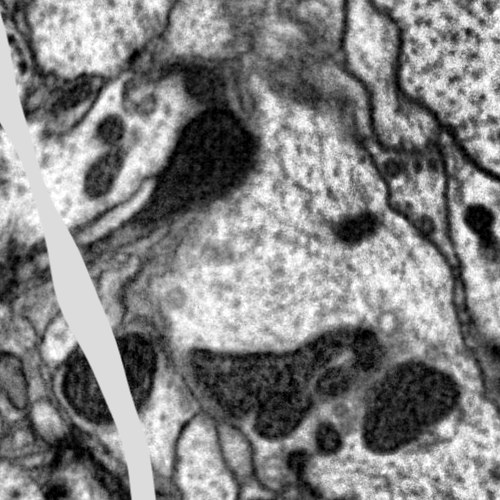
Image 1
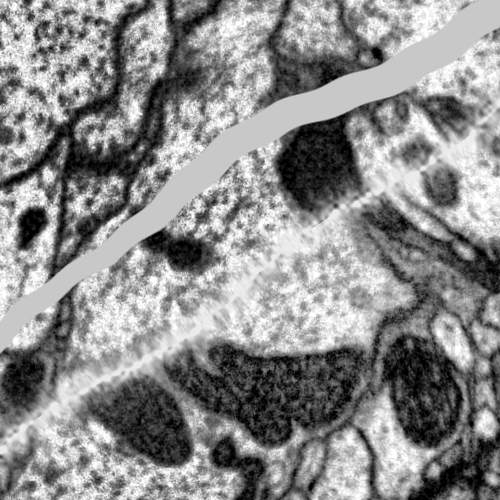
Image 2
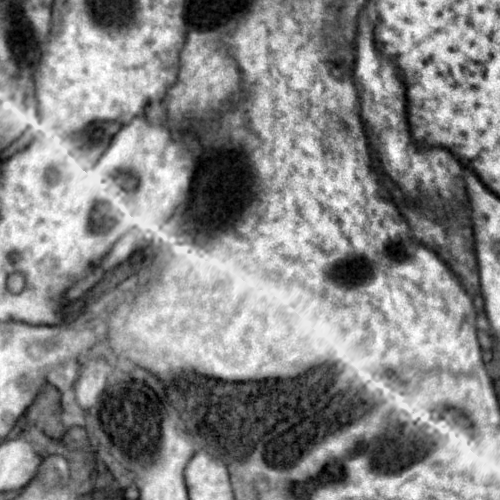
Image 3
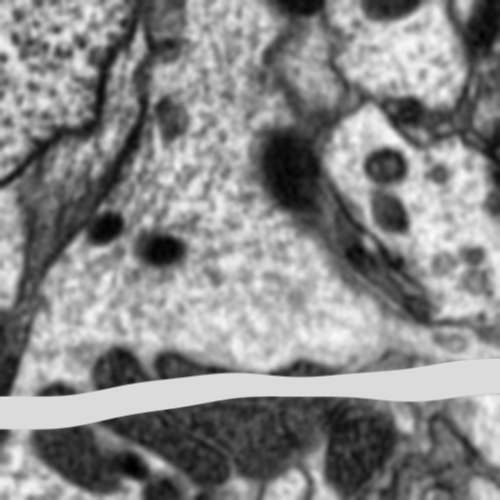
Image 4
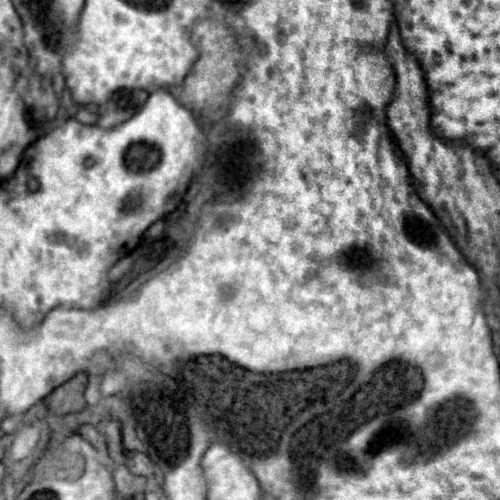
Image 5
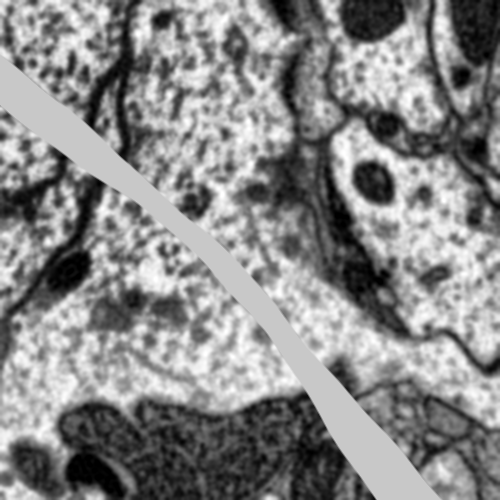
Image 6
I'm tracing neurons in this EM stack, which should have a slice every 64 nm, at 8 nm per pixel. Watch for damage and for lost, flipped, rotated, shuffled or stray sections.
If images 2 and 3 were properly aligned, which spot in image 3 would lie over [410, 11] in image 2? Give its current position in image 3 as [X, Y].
[112, 60]

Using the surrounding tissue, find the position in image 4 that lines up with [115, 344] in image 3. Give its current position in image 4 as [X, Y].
[376, 340]

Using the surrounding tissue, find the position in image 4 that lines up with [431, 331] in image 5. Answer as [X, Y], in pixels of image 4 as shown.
[89, 326]

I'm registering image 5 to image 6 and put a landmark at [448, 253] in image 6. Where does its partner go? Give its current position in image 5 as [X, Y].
[59, 221]

